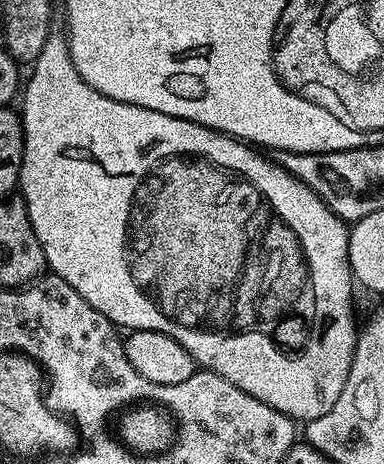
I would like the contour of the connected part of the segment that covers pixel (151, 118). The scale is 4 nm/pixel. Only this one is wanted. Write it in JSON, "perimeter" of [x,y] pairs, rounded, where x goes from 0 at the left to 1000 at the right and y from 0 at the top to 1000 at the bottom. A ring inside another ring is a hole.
{"perimeter":[[[138,65],[122,75],[117,99],[81,151],[81,166],[73,172],[68,166],[55,198],[60,347],[49,360],[44,405],[70,446],[86,504],[96,504],[120,575],[180,608],[180,616],[190,616],[190,625],[201,625],[201,634],[211,634],[211,642],[242,659],[242,668],[273,677],[292,698],[320,711],[398,711],[440,720],[440,728],[461,735],[508,774],[521,795],[563,802],[586,823],[617,832],[617,841],[669,858],[669,866],[711,875],[711,884],[755,897],[771,909],[823,905],[836,901],[836,892],[857,892],[857,884],[867,884],[867,866],[878,866],[878,858],[888,858],[888,841],[898,841],[930,731],[924,664],[914,657],[919,597],[909,556],[909,491],[891,468],[818,407],[740,362],[734,351],[716,347],[714,353],[695,338],[703,334],[667,323],[656,313],[615,302],[589,284],[557,284],[516,263],[305,220],[229,188],[185,144],[172,80],[161,67]]]}

